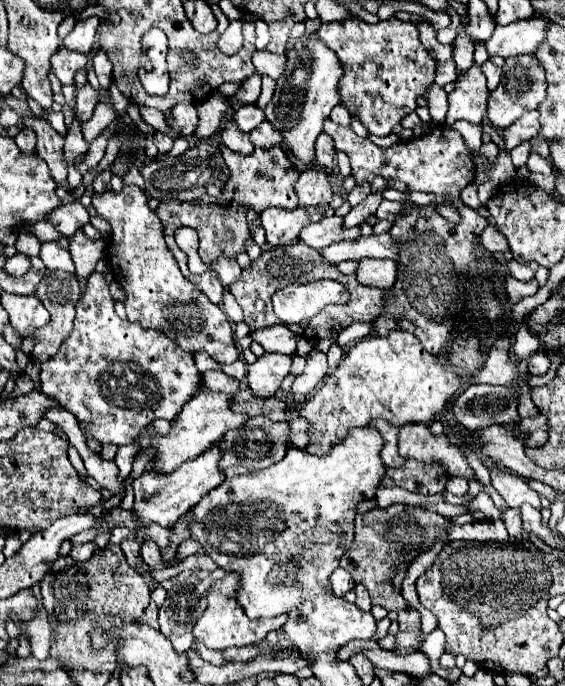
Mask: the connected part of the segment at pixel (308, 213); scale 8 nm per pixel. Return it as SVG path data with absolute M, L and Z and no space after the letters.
M329 204L295 208L291 212L283 208L267 208L259 214L261 226L265 228L265 238L271 246L287 246L295 242L301 228L305 228L305 224L321 216L333 216L333 210Z

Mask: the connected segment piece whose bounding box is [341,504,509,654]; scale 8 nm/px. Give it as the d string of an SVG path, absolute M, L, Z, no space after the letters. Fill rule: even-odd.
M391 504L389 508L373 508L365 514L355 516L355 540L353 546L347 550L345 558L351 564L341 564L357 584L363 584L369 590L369 596L373 604L383 606L385 610L393 610L399 614L399 634L395 636L395 654L411 654L419 650L423 642L423 630L421 630L421 614L407 604L407 600L401 596L401 590L395 590L393 580L395 576L407 568L407 562L413 562L419 554L433 548L433 544L443 536L447 536L447 542L453 540L499 540L505 542L509 538L503 520L483 520L483 522L471 522L471 524L449 524L447 518L429 512L421 506L409 506L409 504Z

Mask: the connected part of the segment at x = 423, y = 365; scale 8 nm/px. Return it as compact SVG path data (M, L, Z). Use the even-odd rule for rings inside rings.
M393 330L389 332L389 336L383 336L383 338L367 336L347 350L337 370L325 378L323 386L319 386L319 390L301 408L297 408L297 414L309 422L309 444L305 446L305 450L309 454L325 456L325 452L329 452L333 444L339 444L341 440L345 440L345 434L351 428L369 426L377 418L383 418L397 428L405 424L427 424L435 420L435 416L443 410L443 406L451 400L451 396L461 388L461 384L463 384L463 378L457 376L449 366L439 364L437 356L425 352L425 348L421 348L421 342L413 334L403 330L397 330L397 332Z

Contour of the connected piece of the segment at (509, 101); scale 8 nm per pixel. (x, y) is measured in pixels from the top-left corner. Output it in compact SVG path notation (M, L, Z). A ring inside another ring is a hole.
M529 54L529 56L511 56L511 58L505 60L501 84L489 96L485 120L489 124L493 124L495 128L503 130L503 128L511 126L517 118L521 118L525 112L537 110L539 104L547 96L545 90L547 90L547 80L545 80L545 72L543 72L541 64L537 62L537 58L533 54Z

